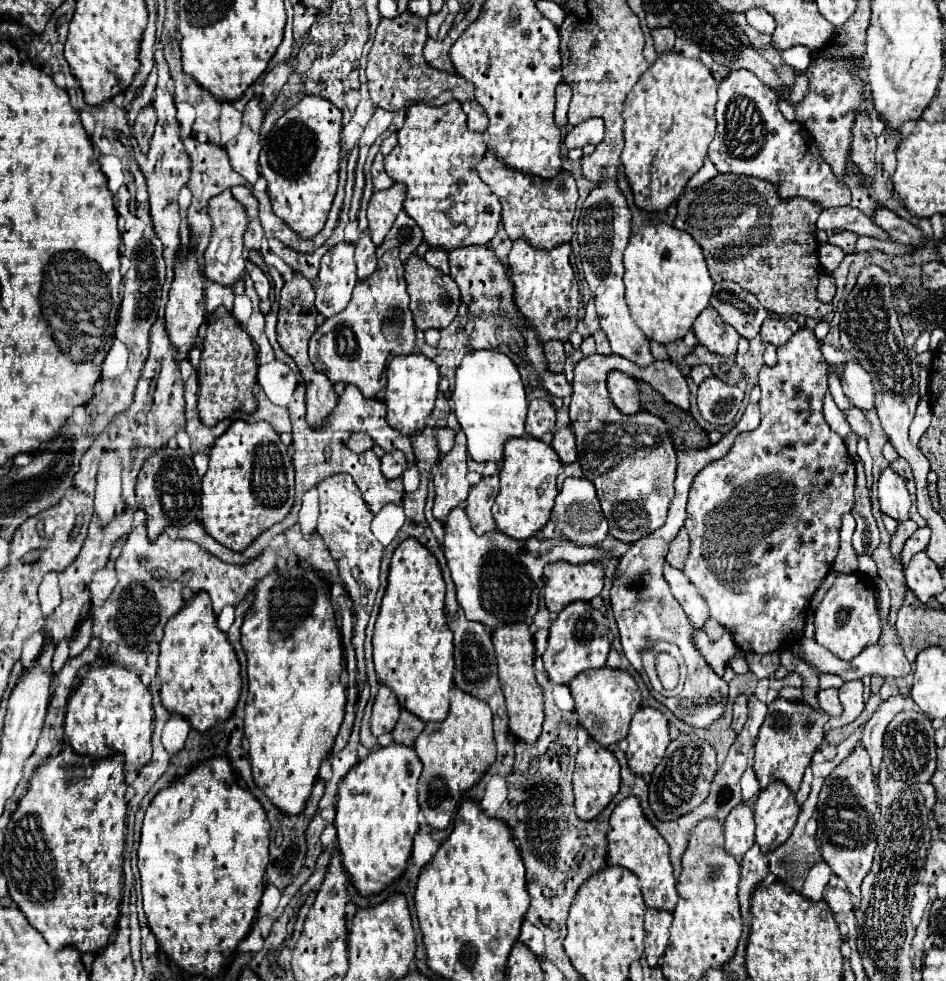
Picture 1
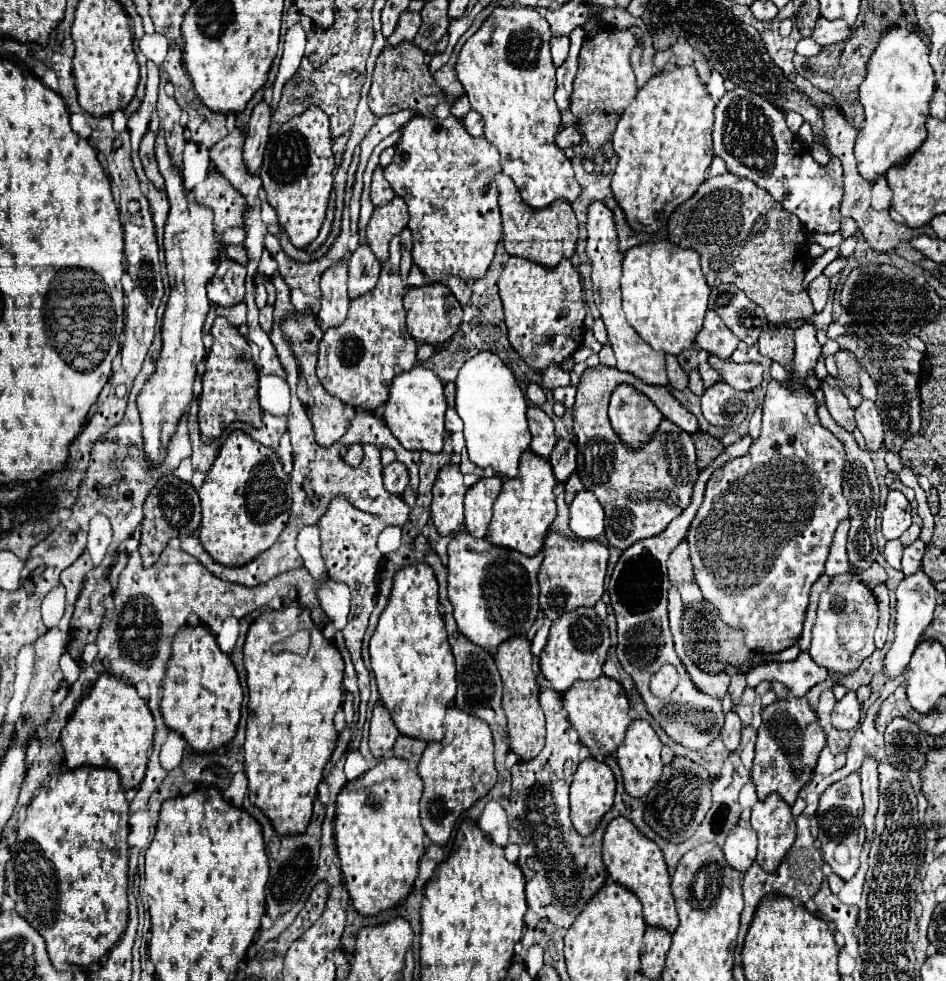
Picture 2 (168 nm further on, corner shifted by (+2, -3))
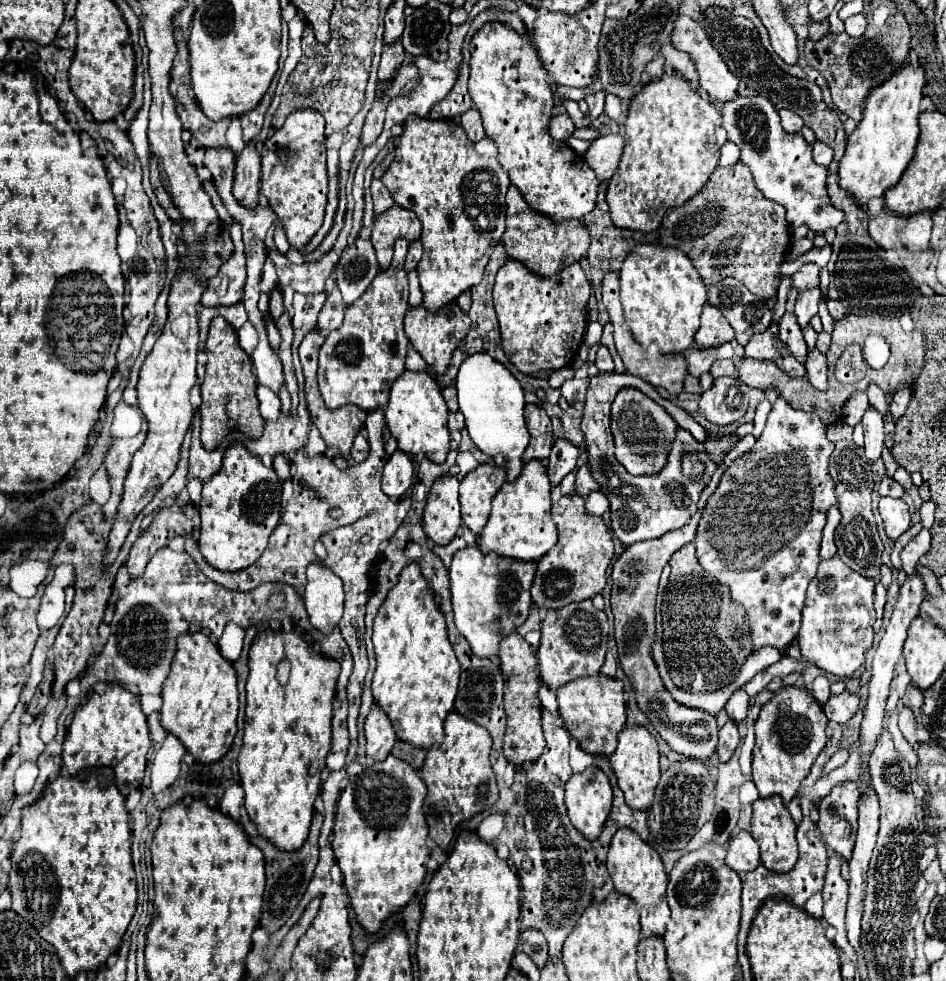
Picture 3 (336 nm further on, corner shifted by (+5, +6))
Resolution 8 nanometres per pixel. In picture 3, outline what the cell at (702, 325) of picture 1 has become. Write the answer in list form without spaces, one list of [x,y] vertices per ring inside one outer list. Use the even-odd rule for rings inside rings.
[[[706,303],[702,309],[700,329],[696,333],[696,343],[700,347],[718,347],[722,343],[728,343],[734,339],[734,329],[726,321],[720,309]]]

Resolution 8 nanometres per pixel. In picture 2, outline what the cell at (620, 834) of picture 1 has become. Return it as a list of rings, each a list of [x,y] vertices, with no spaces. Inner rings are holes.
[[[619,816],[607,826],[607,832],[603,838],[603,862],[609,878],[633,890],[633,894],[641,900],[647,926],[663,928],[673,934],[675,928],[679,926],[679,920],[677,920],[675,900],[669,888],[671,878],[667,872],[667,864],[663,860],[663,852],[655,846],[655,842],[641,836],[639,830],[635,830],[635,826],[629,820]]]

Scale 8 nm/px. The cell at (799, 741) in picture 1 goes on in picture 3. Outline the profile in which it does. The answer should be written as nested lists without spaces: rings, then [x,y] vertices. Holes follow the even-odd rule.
[[[782,687],[774,697],[762,705],[760,717],[756,721],[756,745],[752,759],[752,777],[760,797],[780,795],[784,805],[788,805],[802,783],[810,773],[812,763],[826,745],[826,715],[818,701],[798,687]]]

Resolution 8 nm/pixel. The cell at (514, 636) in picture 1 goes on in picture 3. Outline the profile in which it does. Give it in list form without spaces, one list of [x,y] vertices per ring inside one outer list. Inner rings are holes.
[[[510,633],[500,643],[500,671],[504,677],[504,709],[508,715],[508,727],[504,735],[504,755],[514,765],[522,765],[526,761],[536,761],[544,749],[544,735],[540,725],[540,699],[538,699],[538,661],[534,657],[532,647],[520,633]]]

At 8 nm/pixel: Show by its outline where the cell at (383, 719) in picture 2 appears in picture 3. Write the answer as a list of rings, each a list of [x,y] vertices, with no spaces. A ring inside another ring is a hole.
[[[374,707],[368,713],[364,735],[366,735],[366,755],[370,761],[384,761],[396,743],[392,723],[380,707]]]

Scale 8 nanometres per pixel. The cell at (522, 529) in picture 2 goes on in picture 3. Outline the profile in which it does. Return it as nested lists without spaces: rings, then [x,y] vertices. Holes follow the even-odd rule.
[[[528,461],[516,481],[508,481],[492,499],[492,513],[486,527],[478,537],[478,547],[482,553],[498,553],[514,557],[520,561],[538,561],[548,553],[556,541],[556,525],[550,519],[550,481],[542,461]]]

